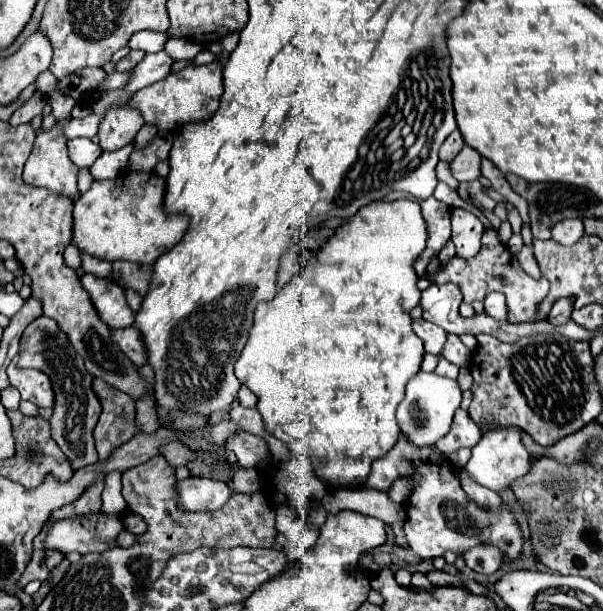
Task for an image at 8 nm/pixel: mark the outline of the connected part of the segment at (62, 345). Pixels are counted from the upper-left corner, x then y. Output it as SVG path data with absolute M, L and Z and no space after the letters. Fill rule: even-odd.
M40 316L40 320L34 320L24 336L20 346L20 362L18 368L36 368L50 376L52 388L56 392L56 404L54 404L54 416L50 420L52 424L52 438L58 444L58 448L66 454L72 470L84 468L88 464L94 464L98 460L92 430L96 426L96 420L100 416L100 402L96 400L96 394L92 392L92 376L84 368L82 356L74 352L74 348L68 344L68 338L64 332L60 332L58 324L52 322L48 316Z

